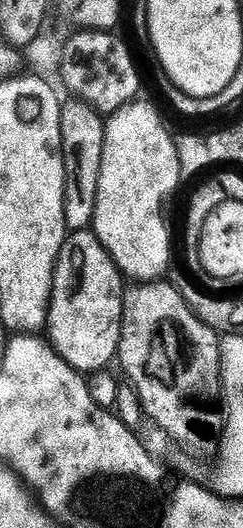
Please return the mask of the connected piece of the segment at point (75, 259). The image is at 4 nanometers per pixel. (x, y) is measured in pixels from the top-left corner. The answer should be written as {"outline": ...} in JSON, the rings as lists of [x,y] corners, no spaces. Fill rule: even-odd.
{"outline":[[[92,230],[84,232],[70,232],[66,240],[62,244],[62,249],[58,255],[58,264],[54,267],[54,291],[50,293],[50,319],[48,321],[48,340],[56,349],[62,359],[67,360],[76,371],[83,374],[93,374],[101,372],[111,367],[110,363],[115,363],[118,355],[118,347],[120,346],[120,338],[122,337],[122,302],[124,299],[124,287],[122,288],[123,273],[118,271],[117,264],[110,256],[110,251],[102,245],[98,240],[98,235]]]}

